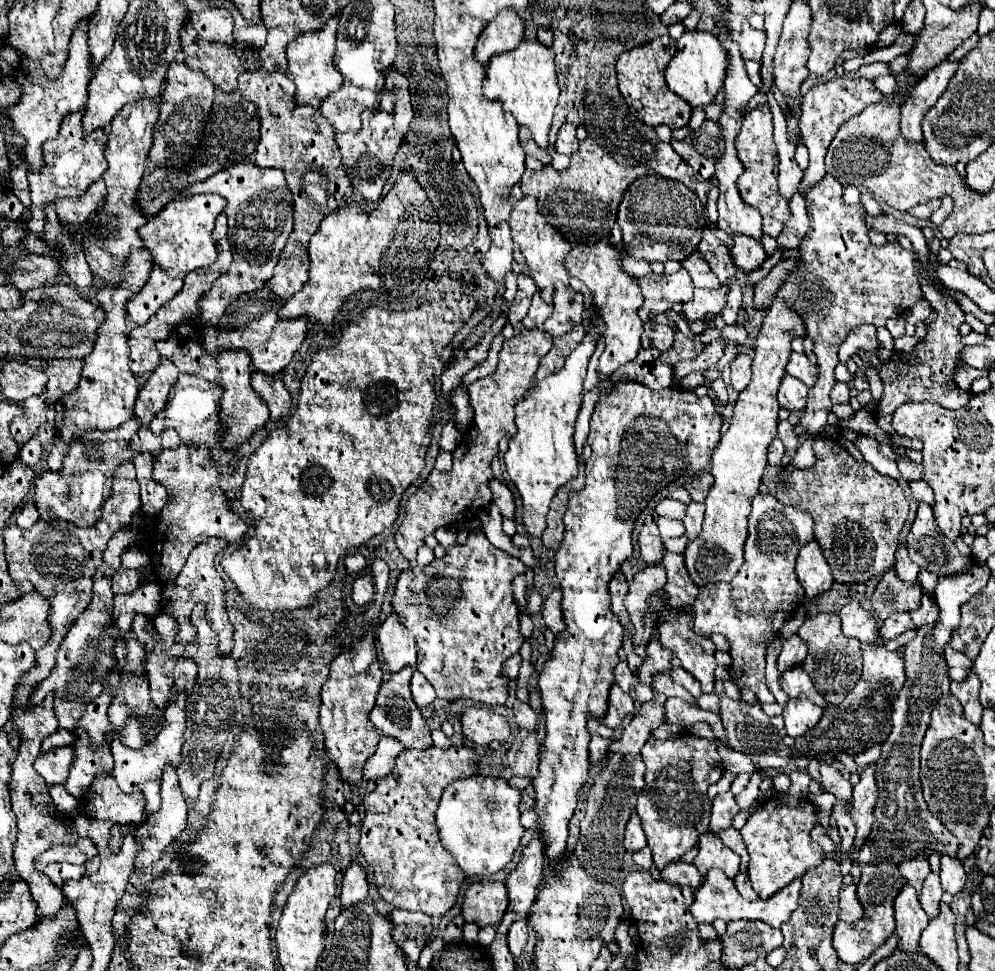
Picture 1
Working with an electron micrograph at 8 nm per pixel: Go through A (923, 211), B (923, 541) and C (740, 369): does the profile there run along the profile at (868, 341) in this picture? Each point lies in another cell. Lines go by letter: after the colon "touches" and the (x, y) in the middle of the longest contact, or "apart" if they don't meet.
A: apart
B: apart
C: apart

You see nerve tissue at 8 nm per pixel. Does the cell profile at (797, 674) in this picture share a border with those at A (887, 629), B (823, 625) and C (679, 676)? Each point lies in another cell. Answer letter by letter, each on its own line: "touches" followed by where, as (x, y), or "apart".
A: apart
B: touches (814, 685)
C: apart

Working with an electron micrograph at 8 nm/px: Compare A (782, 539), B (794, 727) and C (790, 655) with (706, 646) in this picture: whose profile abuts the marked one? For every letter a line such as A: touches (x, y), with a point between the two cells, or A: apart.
A: touches (693, 629)
B: apart
C: apart

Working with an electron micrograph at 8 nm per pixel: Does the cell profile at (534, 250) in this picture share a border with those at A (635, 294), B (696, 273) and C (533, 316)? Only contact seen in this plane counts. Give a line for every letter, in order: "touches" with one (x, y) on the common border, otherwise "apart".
A: touches (565, 263)
B: apart
C: touches (542, 298)

